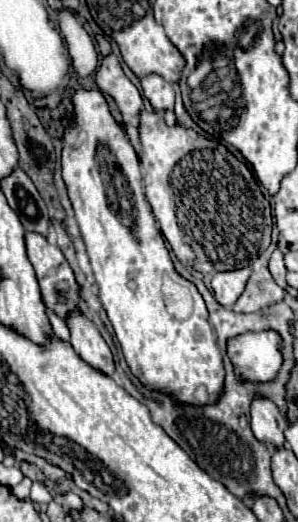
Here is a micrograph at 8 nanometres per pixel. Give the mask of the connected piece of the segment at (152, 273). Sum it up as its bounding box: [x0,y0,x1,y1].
[61,88,225,406]

